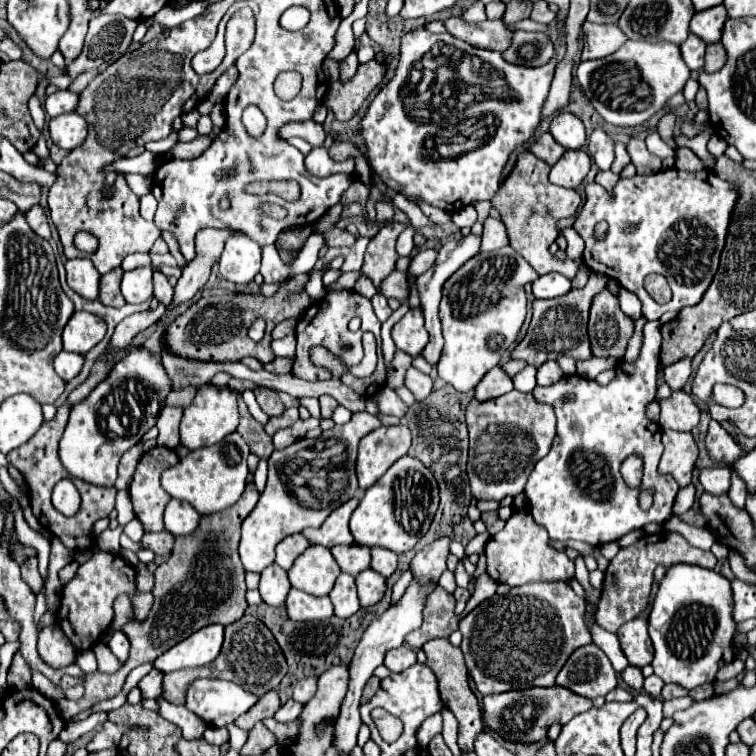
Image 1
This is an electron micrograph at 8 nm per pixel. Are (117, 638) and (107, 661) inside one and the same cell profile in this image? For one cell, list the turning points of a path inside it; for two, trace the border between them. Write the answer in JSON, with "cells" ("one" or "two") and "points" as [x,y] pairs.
{"cells":"two","points":[[107,644],[109,650],[112,650],[112,653],[118,656],[119,662],[122,662],[123,664]]}

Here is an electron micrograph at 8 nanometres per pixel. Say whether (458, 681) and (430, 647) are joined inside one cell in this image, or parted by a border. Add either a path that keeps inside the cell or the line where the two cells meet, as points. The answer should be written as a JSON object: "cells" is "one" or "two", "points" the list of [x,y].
{"cells":"one","points":[[448,662]]}

